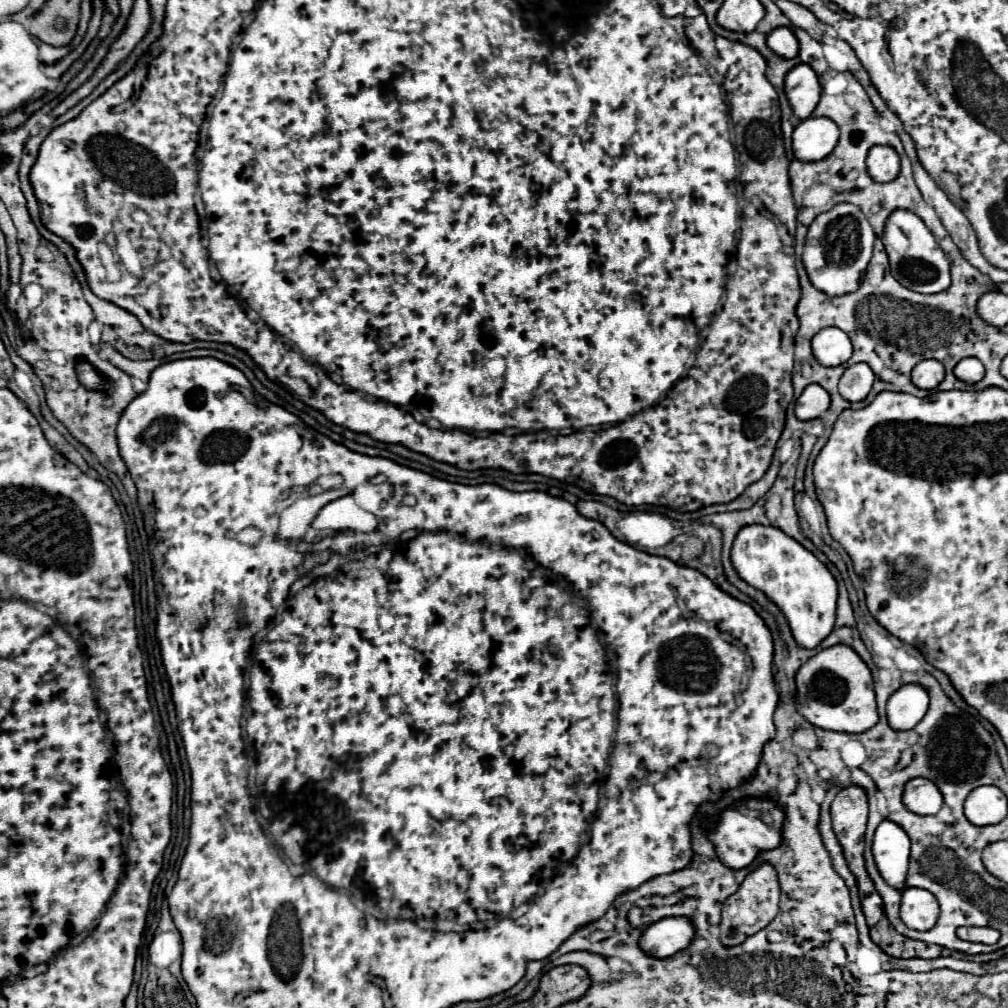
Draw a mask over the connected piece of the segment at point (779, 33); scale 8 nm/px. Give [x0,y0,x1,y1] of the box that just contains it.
[767,28,799,60]

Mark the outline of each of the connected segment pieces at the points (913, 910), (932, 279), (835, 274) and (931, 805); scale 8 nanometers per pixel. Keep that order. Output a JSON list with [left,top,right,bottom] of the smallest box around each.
[[901,888,939,930],[883,210,951,294],[803,204,873,296],[903,778,945,816]]

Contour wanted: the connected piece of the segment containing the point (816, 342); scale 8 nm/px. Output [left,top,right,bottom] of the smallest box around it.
[811,328,853,366]

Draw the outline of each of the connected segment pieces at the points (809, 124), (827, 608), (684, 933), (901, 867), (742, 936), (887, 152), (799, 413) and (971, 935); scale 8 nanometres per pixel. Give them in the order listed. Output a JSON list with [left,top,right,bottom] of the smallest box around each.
[[793,118,839,162],[731,526,837,648],[641,918,693,958],[873,820,909,888],[719,864,779,946],[867,146,899,182],[795,384,829,420],[957,928,999,944]]

